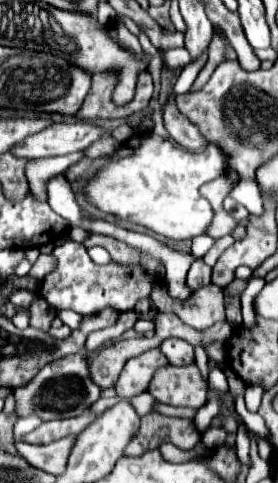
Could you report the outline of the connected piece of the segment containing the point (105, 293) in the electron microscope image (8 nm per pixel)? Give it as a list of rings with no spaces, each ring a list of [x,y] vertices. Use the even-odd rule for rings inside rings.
[[[67,238],[63,244],[59,244],[53,250],[53,258],[57,262],[57,270],[51,272],[49,276],[45,276],[41,290],[39,290],[41,296],[55,310],[69,308],[69,310],[75,310],[77,314],[83,314],[83,316],[89,316],[93,312],[101,312],[109,306],[119,312],[133,310],[137,300],[149,296],[153,280],[155,280],[155,268],[159,264],[157,260],[145,256],[147,260],[143,262],[143,266],[119,264],[119,262],[111,262],[109,266],[97,266],[89,258],[87,248],[79,242],[73,242],[71,238]]]

